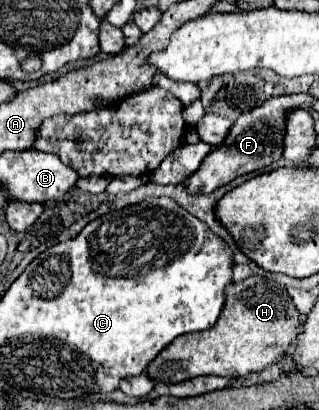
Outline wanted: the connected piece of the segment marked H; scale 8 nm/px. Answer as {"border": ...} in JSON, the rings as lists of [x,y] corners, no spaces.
{"border":[[[252,275],[244,281],[226,287],[226,305],[218,325],[206,333],[186,333],[174,339],[148,365],[146,375],[156,383],[180,383],[200,375],[242,377],[252,371],[262,371],[286,355],[300,331],[300,313],[296,311],[286,289],[274,287],[270,279]]]}

